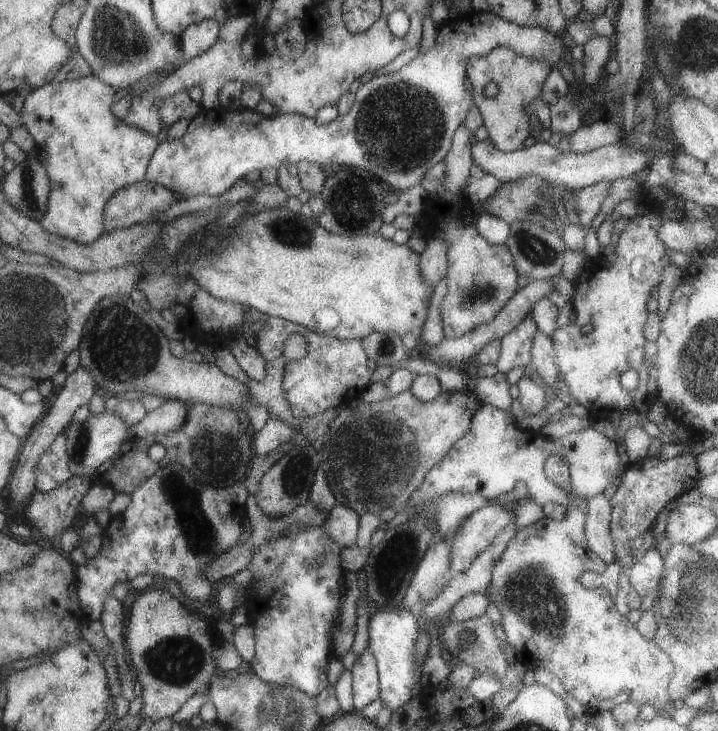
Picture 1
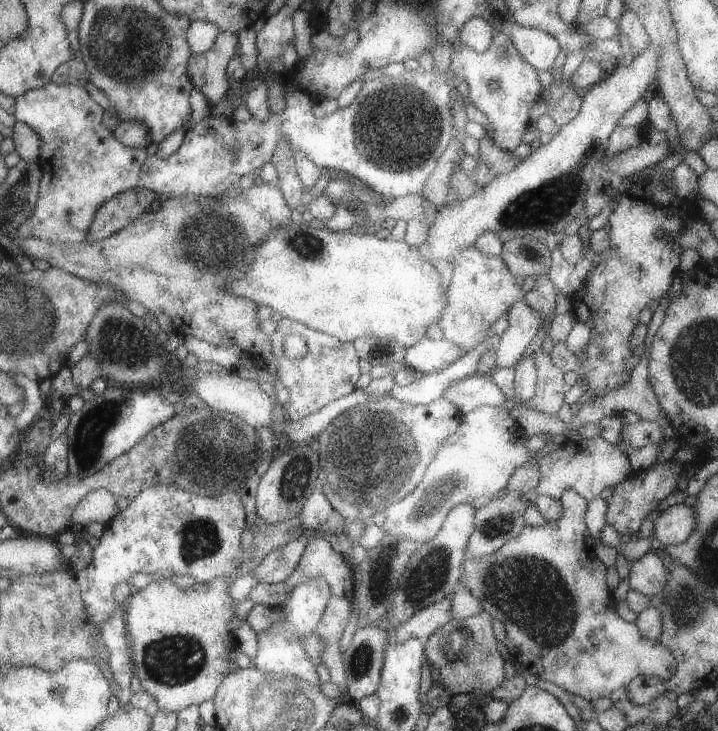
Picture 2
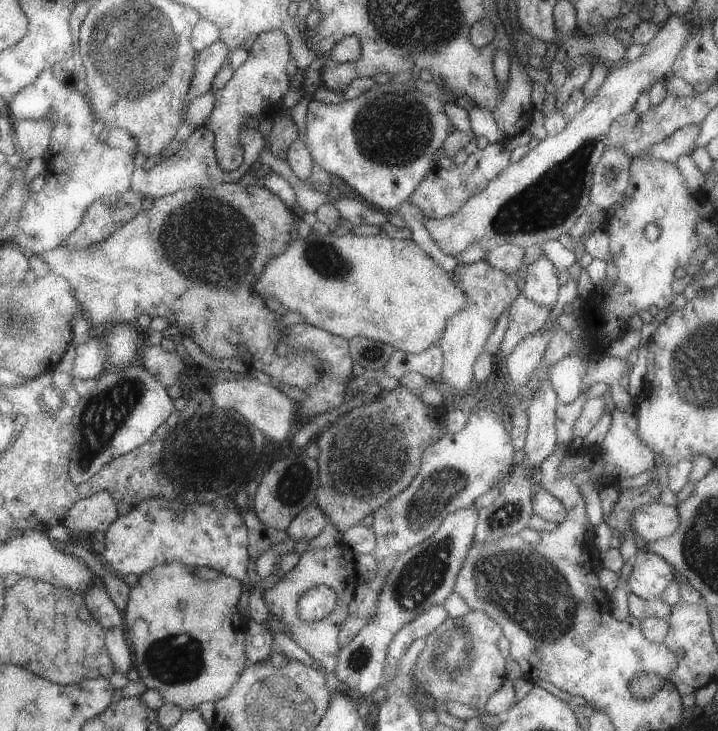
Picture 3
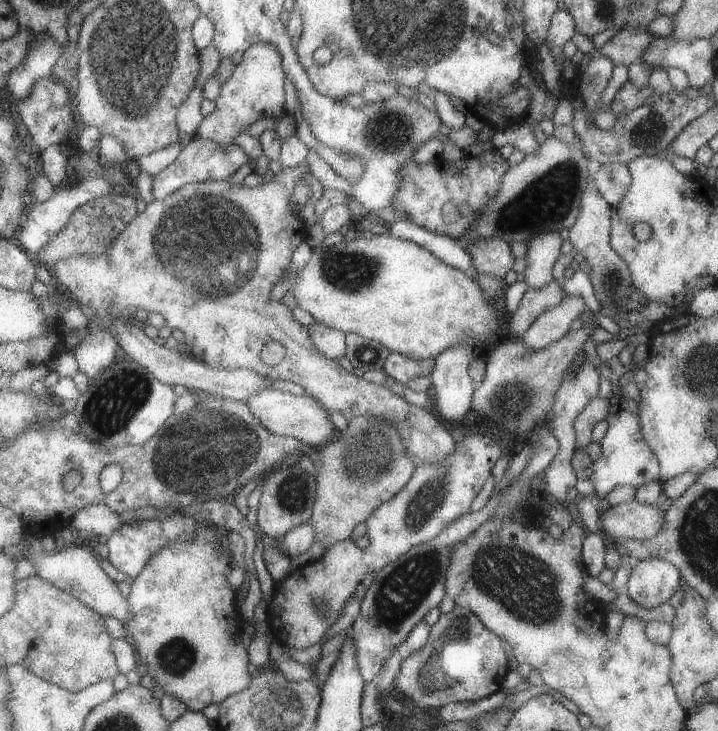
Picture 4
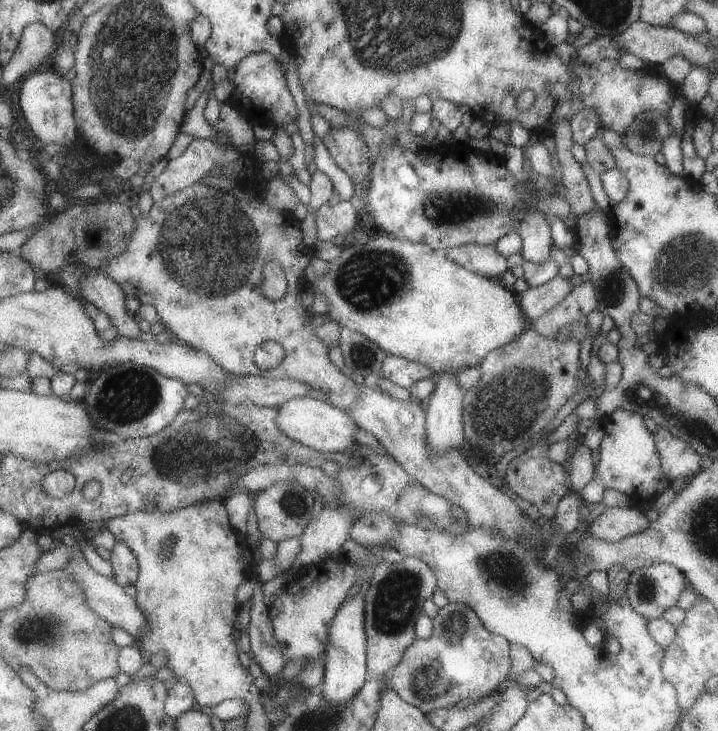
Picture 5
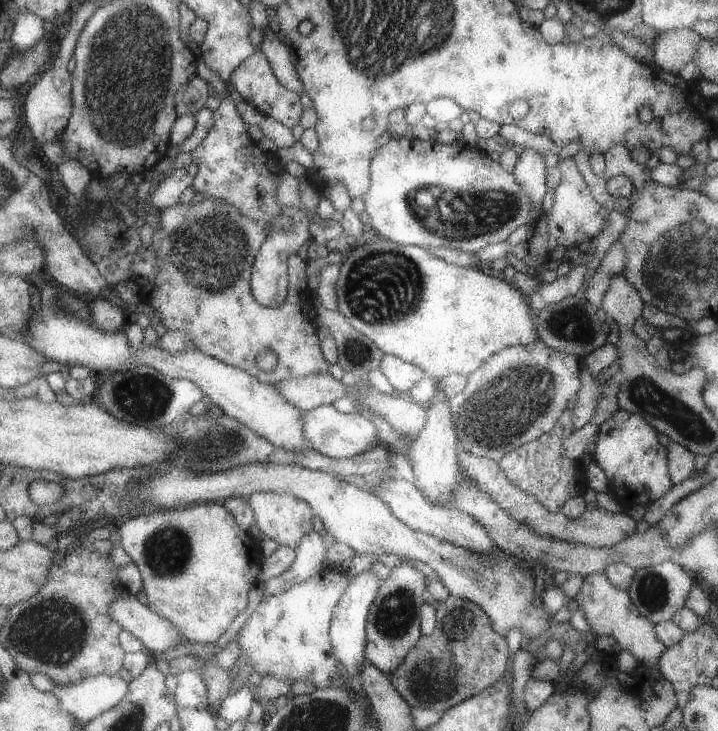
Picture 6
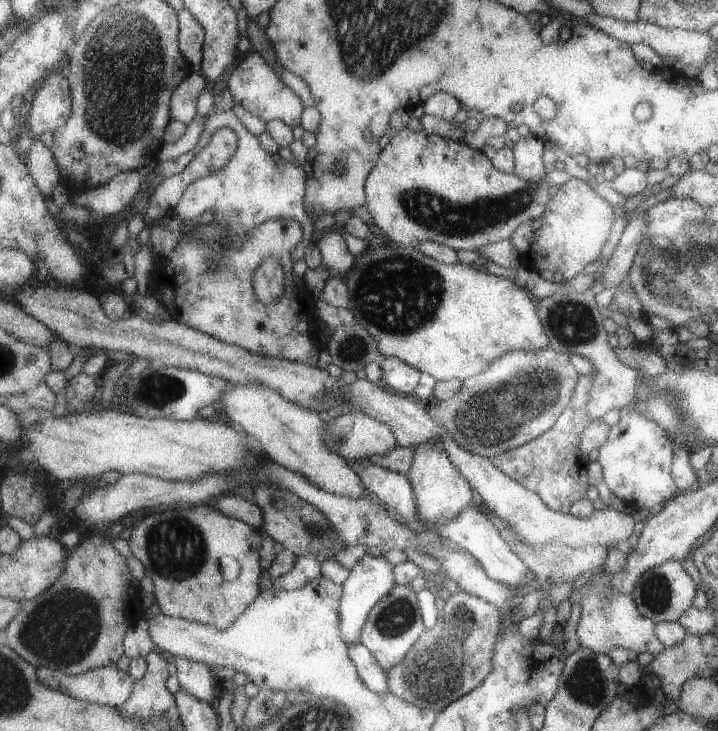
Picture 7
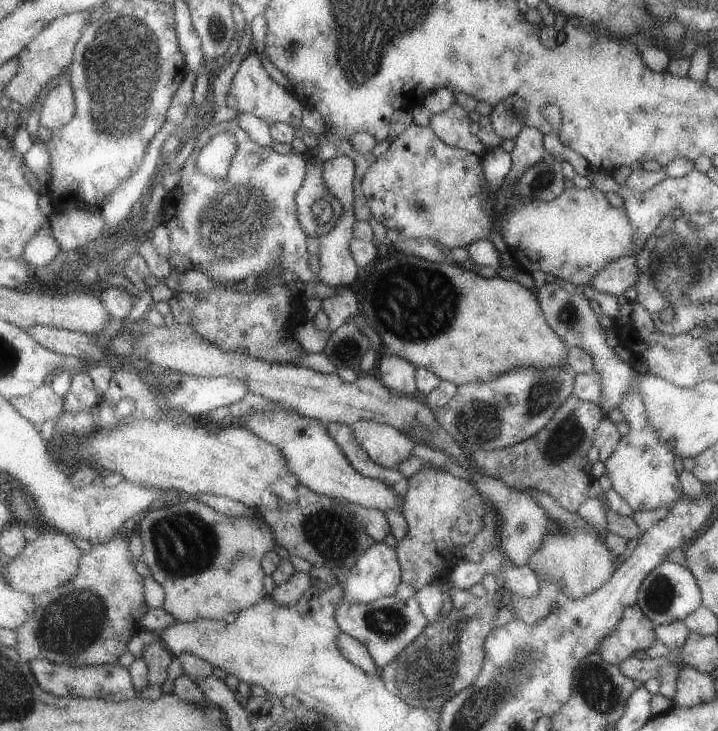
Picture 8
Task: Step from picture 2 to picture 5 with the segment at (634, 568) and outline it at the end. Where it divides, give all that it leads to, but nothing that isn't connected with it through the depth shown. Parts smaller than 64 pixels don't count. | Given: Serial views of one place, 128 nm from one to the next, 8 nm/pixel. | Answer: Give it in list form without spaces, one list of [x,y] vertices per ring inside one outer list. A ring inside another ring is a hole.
[[[658,563],[641,566],[629,573],[624,595],[628,598],[633,612],[645,619],[659,619],[667,608],[676,606],[679,595],[685,589],[688,589],[686,580],[675,566]]]

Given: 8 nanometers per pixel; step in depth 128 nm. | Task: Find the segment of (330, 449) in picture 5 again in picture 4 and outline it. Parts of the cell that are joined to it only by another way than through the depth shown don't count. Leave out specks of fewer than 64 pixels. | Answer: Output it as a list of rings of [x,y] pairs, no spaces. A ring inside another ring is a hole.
[[[272,387],[265,388],[261,392],[255,392],[245,400],[249,410],[259,418],[259,422],[271,432],[281,437],[295,438],[298,442],[305,442],[317,449],[331,438],[334,426],[325,415],[324,408],[308,395],[294,396],[288,392],[275,390]]]

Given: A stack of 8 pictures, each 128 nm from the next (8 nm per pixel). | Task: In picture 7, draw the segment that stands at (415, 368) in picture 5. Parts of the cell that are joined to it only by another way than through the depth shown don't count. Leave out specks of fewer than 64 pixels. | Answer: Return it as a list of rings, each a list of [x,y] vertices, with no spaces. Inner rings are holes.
[[[380,357],[378,365],[381,369],[380,385],[394,393],[412,395],[421,377],[419,370],[394,357]]]

